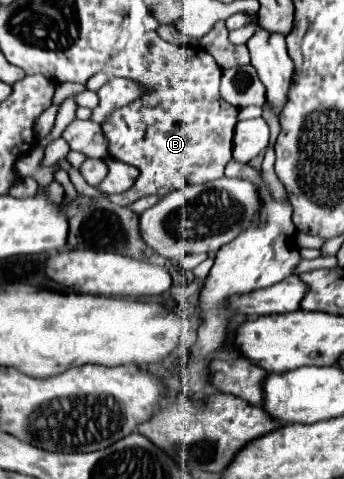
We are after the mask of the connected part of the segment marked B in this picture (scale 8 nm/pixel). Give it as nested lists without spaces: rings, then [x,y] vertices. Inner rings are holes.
[[[150,32],[148,40],[140,40],[138,44],[128,46],[120,54],[116,54],[108,62],[106,74],[130,78],[146,88],[146,94],[140,96],[142,102],[122,106],[102,122],[104,136],[110,144],[110,156],[140,170],[134,186],[122,194],[108,196],[110,202],[118,206],[130,206],[132,202],[148,194],[166,196],[170,194],[170,190],[178,190],[184,184],[204,184],[224,176],[224,166],[232,158],[232,134],[238,122],[238,110],[222,100],[218,92],[218,76],[222,74],[222,70],[206,50],[168,44],[156,32]]]

